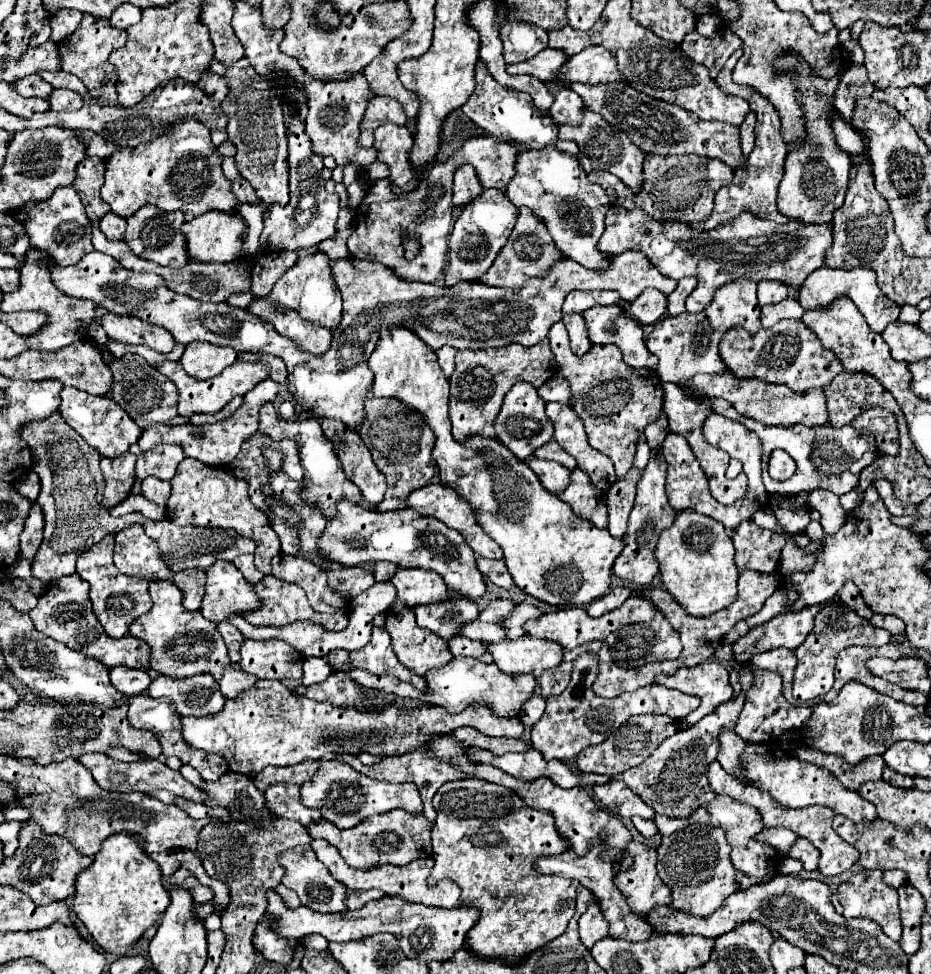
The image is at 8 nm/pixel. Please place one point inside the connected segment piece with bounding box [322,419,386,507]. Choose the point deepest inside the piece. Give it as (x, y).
(356, 459)

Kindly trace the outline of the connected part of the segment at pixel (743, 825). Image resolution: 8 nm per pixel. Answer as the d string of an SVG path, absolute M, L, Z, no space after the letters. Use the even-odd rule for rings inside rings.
M718 795L714 801L698 807L688 819L670 819L670 817L664 817L664 815L656 815L654 817L654 823L656 823L656 827L658 827L658 831L662 835L672 835L674 831L682 829L688 823L702 823L702 825L710 825L710 827L722 827L724 829L724 835L728 839L728 845L732 847L730 861L732 861L734 869L742 871L744 875L748 875L752 879L758 879L758 883L768 883L774 877L776 853L774 853L772 847L754 841L754 835L764 829L758 817L760 815L758 815L758 811L754 807L744 805L744 803L738 803L738 801L734 801L734 799L726 797L726 795Z

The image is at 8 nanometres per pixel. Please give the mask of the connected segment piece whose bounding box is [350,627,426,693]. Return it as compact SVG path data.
M378 627L372 629L372 639L368 641L368 645L350 653L350 665L354 669L366 669L366 671L376 673L376 675L378 673L394 675L400 681L412 683L420 693L426 693L424 677L402 667L402 663L398 661L398 657L392 651L390 635L384 629L378 629Z

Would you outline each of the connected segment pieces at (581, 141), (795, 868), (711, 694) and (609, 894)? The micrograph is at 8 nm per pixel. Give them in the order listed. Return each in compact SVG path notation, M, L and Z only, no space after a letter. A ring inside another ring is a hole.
M582 109L584 121L578 127L570 127L570 125L562 125L558 137L560 139L572 139L576 141L576 145L580 147L580 153L584 153L594 169L604 169L614 173L616 177L620 177L634 193L640 191L640 183L642 183L642 161L646 157L646 153L642 153L624 131L618 131L614 127L610 127L602 115L590 111L590 109Z
M784 857L780 861L780 867L778 867L780 873L800 873L802 871L802 863L798 863L798 859L792 859L792 857Z
M706 661L692 669L678 669L674 675L658 675L656 683L670 689L678 689L700 699L700 707L694 709L688 717L688 723L694 725L704 715L712 713L720 703L732 697L732 685L728 681L728 671L722 663Z
M600 845L594 847L594 851L586 853L584 857L576 857L574 851L566 851L562 855L556 855L556 857L540 857L536 861L536 869L540 873L548 873L548 875L560 875L560 877L570 877L570 879L576 879L580 881L586 889L590 889L598 901L600 901L600 907L602 907L602 915L610 927L610 937L614 939L624 939L624 941L646 941L652 937L652 927L646 919L634 915L626 903L626 897L618 891L616 883L614 883L614 867L610 865L610 861L602 861L600 859Z

